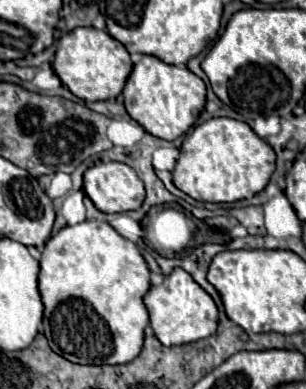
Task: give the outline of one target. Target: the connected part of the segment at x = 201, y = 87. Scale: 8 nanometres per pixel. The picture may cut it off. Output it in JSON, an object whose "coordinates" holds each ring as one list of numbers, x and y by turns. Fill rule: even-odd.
{"coordinates":[[144,55,132,69,124,91,124,107,128,115,138,121,150,135,166,141,174,141,184,135,198,119,206,103,206,85,186,67,166,65,164,61]]}

